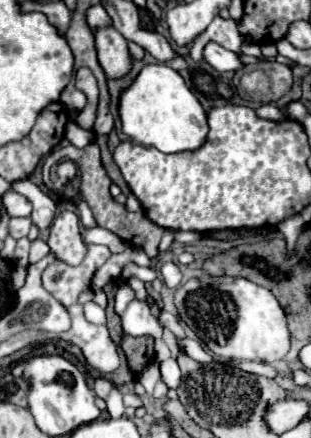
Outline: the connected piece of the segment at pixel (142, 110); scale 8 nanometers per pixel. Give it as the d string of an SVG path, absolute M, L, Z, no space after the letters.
M165 63L145 65L133 83L119 95L121 131L139 145L157 147L163 153L177 153L185 149L199 149L205 143L207 115L189 91L183 77Z

